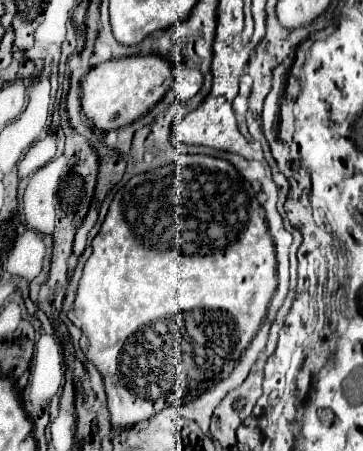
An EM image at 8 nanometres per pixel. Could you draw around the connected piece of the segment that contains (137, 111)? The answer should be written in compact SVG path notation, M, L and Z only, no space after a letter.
M160 55L112 59L96 65L82 81L82 111L100 131L120 129L146 115L174 85L174 65Z

